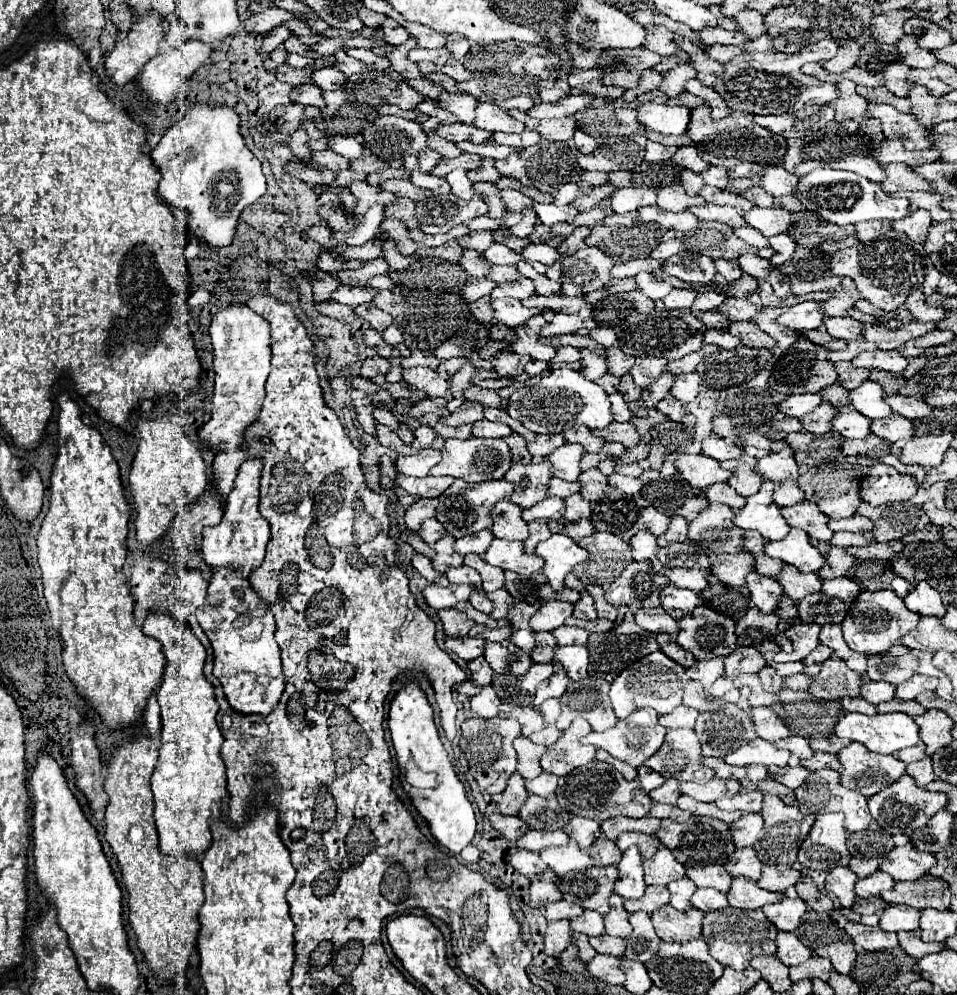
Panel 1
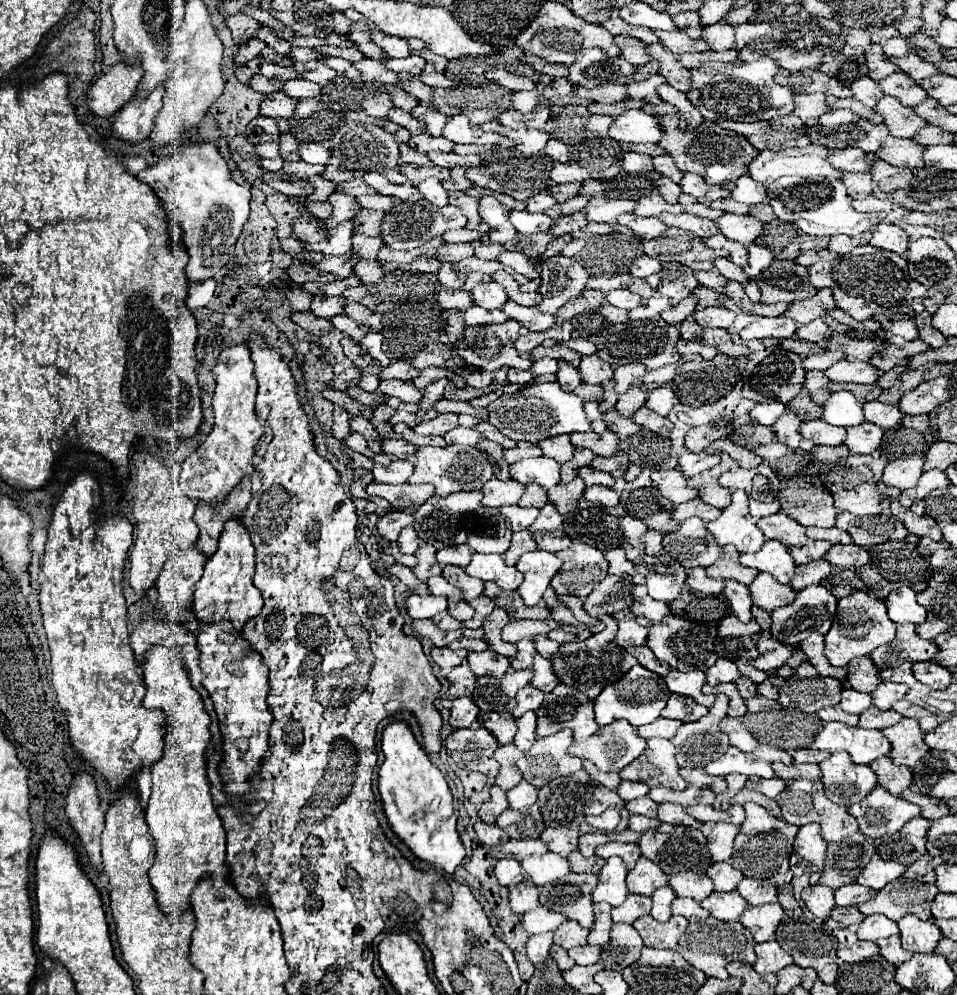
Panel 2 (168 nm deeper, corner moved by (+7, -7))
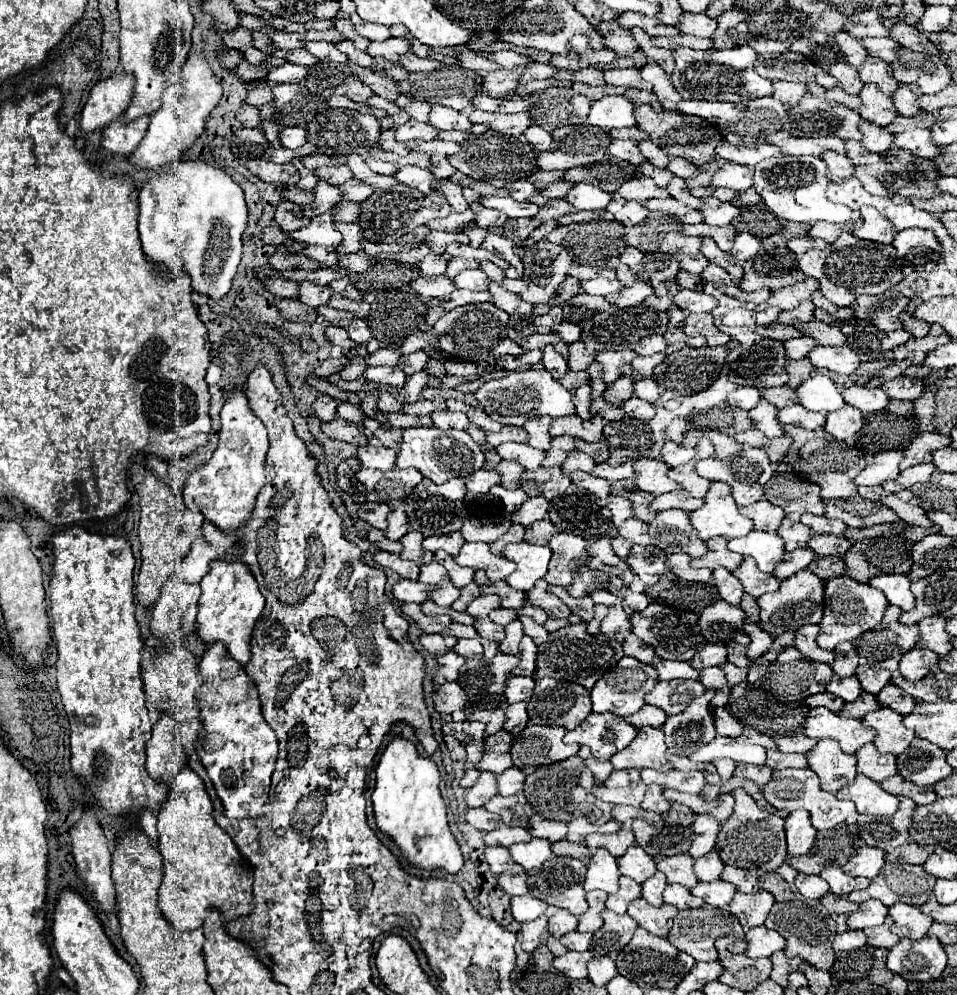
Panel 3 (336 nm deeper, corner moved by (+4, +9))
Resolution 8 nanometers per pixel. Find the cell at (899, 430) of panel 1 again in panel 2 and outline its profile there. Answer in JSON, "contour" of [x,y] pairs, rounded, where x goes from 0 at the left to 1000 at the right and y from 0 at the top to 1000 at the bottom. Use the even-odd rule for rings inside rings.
{"contour":[[[902,424],[902,426],[885,432],[883,448],[891,456],[912,456],[923,444],[923,434],[925,434],[923,430]]]}

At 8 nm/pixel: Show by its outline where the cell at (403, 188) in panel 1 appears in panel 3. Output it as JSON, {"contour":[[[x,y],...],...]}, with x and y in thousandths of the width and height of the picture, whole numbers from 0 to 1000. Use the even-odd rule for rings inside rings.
{"contour":[[[368,179],[364,183],[357,185],[357,193],[362,201],[372,201],[372,203],[380,203],[382,199],[387,199],[387,195],[391,195],[391,187],[385,187],[380,183],[376,183],[374,179]]]}

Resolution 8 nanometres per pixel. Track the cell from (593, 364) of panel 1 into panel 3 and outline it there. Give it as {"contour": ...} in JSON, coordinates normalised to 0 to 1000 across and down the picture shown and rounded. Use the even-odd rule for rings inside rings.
{"contour":[[[573,346],[573,348],[568,350],[566,366],[568,366],[568,370],[571,370],[573,374],[577,374],[577,378],[579,378],[581,382],[585,382],[585,380],[594,374],[594,362],[591,362],[585,354],[581,354],[581,350],[579,350],[577,346]]]}

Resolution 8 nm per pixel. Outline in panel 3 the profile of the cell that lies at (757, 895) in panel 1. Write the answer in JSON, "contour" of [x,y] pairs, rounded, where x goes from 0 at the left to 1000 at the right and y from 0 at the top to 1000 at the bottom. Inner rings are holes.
{"contour":[[[750,884],[750,886],[731,886],[721,896],[725,901],[731,901],[734,905],[738,905],[740,909],[744,909],[748,913],[754,913],[765,905],[765,901],[771,896],[771,892],[767,888],[763,888],[763,886]]]}

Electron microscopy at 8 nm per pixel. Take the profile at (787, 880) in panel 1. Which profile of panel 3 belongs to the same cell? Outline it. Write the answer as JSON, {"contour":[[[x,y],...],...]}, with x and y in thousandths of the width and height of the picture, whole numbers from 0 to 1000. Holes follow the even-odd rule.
{"contour":[[[759,870],[754,876],[754,884],[759,886],[767,886],[769,892],[773,892],[773,896],[792,896],[794,888],[790,882],[786,882],[784,874],[780,872],[769,872],[769,870]]]}

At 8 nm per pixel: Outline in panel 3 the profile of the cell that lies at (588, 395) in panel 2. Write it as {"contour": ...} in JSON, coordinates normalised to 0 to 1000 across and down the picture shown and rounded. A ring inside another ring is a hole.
{"contour":[[[596,372],[591,378],[585,380],[585,384],[587,384],[589,388],[602,392],[602,390],[606,390],[608,386],[617,384],[617,376],[614,376],[614,374],[600,374],[600,372]]]}

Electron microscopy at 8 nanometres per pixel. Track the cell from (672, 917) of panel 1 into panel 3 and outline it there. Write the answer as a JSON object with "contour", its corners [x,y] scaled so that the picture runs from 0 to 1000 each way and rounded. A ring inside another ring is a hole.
{"contour":[[[665,903],[656,911],[656,919],[679,939],[696,943],[702,933],[702,925],[708,919],[708,913],[704,913],[702,909],[692,909],[690,913],[683,913],[673,903]]]}

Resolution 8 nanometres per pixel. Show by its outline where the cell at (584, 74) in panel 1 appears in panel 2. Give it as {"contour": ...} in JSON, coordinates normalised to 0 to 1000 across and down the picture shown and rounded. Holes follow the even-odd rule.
{"contour":[[[591,77],[579,78],[575,87],[582,92],[583,95],[590,96],[598,92],[599,85]]]}

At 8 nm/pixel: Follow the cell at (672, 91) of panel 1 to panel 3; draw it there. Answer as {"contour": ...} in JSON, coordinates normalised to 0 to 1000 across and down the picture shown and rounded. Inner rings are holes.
{"contour":[[[652,68],[652,70],[633,70],[631,78],[639,86],[656,86],[656,88],[667,88],[667,90],[679,90],[681,84],[671,80],[669,68]]]}

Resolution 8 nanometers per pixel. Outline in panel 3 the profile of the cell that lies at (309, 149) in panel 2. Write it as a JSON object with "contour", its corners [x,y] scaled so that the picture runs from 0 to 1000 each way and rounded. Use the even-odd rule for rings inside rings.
{"contour":[[[305,127],[305,129],[295,129],[293,131],[293,141],[297,147],[301,149],[313,149],[320,145],[320,131],[313,127]]]}

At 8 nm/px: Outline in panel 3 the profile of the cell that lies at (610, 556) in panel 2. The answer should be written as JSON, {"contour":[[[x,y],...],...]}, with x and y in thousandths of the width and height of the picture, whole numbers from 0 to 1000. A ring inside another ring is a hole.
{"contour":[[[627,541],[627,543],[623,543],[621,547],[614,549],[614,555],[617,555],[617,559],[619,559],[619,563],[614,565],[614,569],[621,571],[621,573],[629,573],[631,569],[644,569],[644,571],[646,571],[646,567],[656,569],[654,563],[650,563],[650,561],[646,561],[646,559],[642,557],[639,543],[637,543],[637,541]]]}

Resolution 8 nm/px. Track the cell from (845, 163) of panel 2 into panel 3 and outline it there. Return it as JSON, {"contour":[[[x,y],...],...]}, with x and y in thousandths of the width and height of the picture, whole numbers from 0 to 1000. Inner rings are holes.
{"contour":[[[809,133],[803,143],[819,149],[817,157],[859,157],[863,151],[884,155],[884,143],[871,137],[817,139],[817,133]]]}

